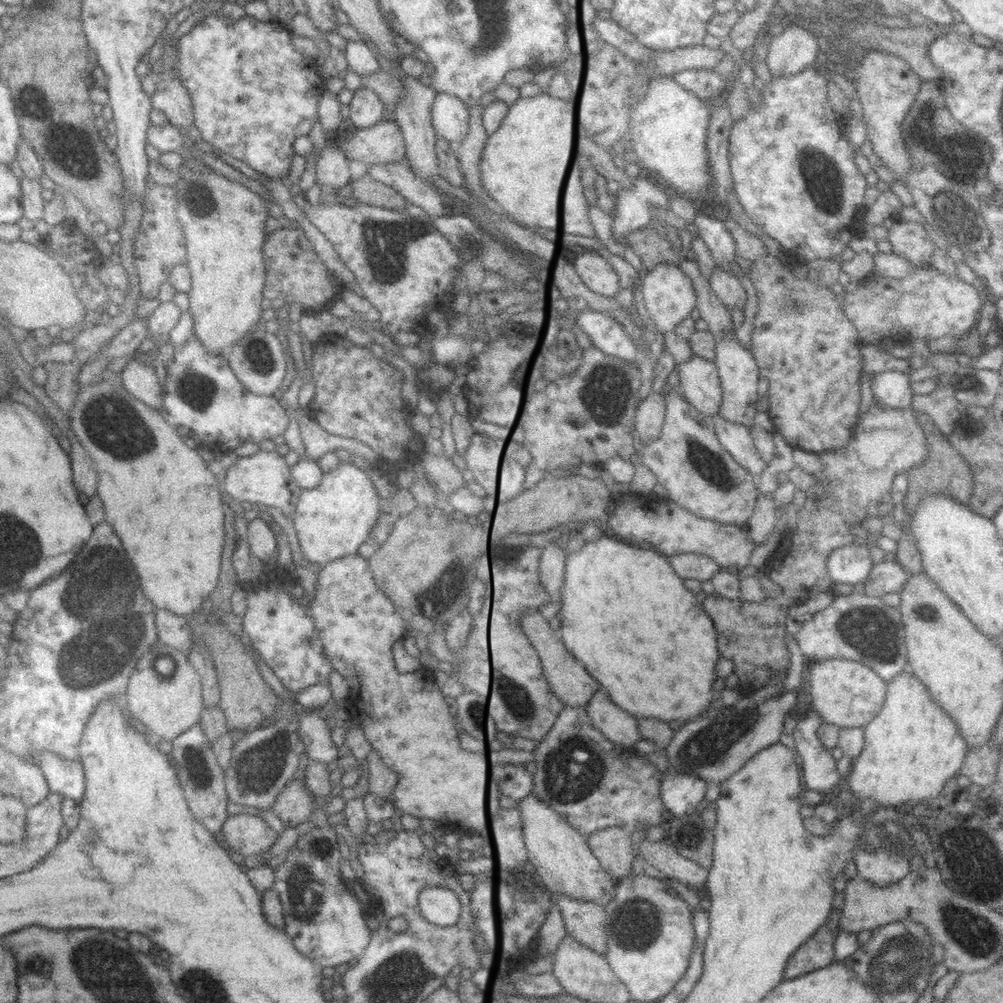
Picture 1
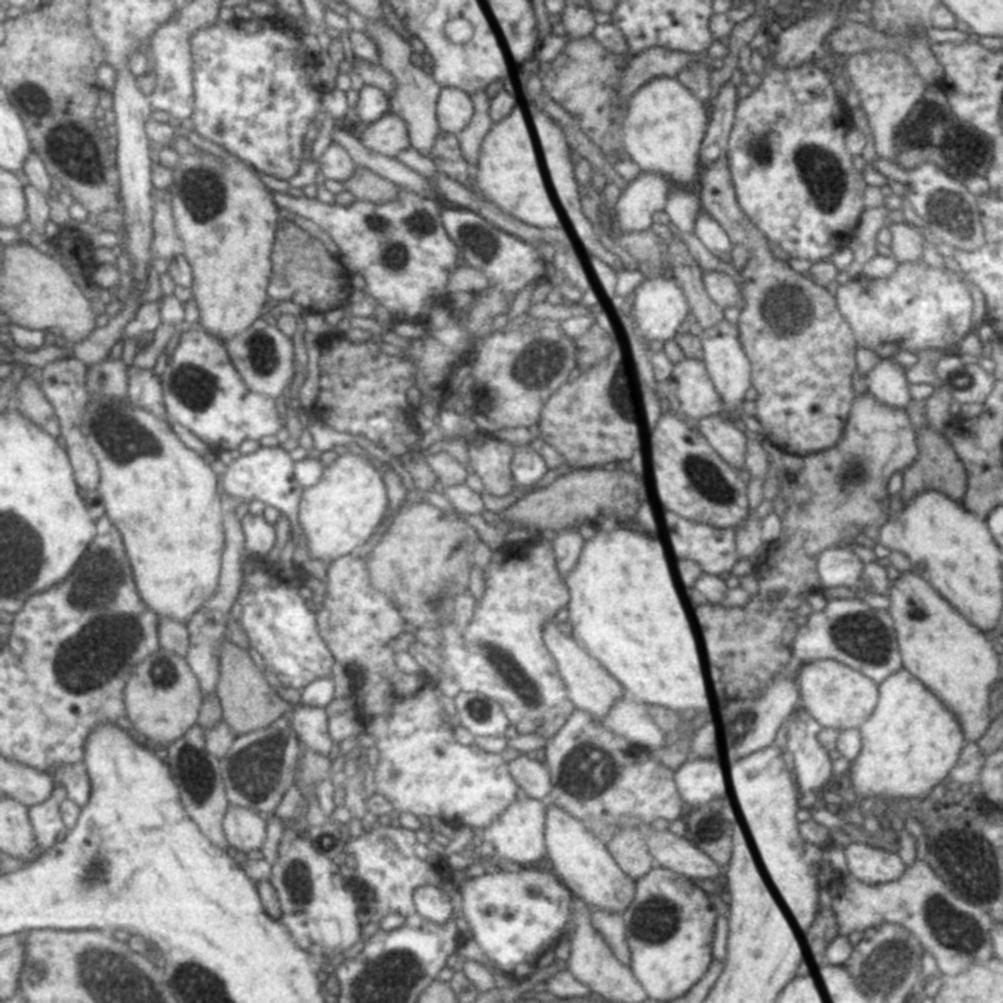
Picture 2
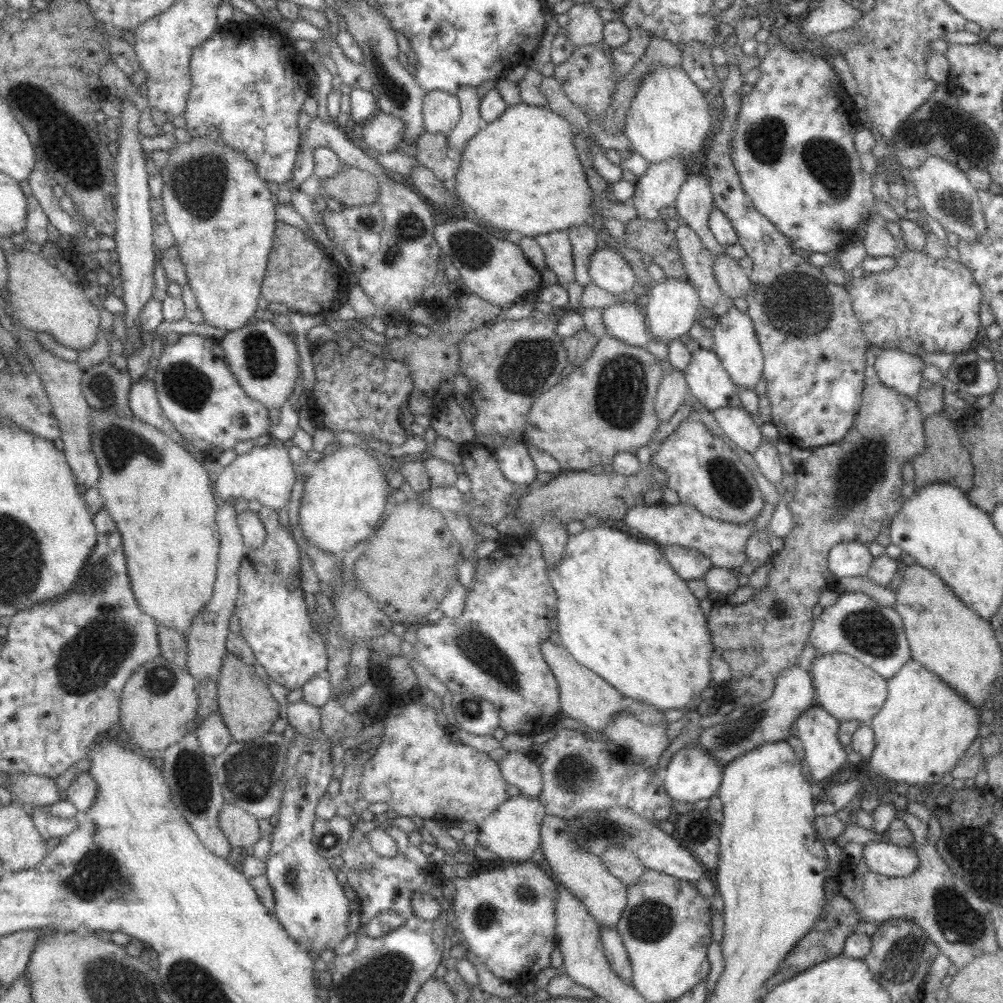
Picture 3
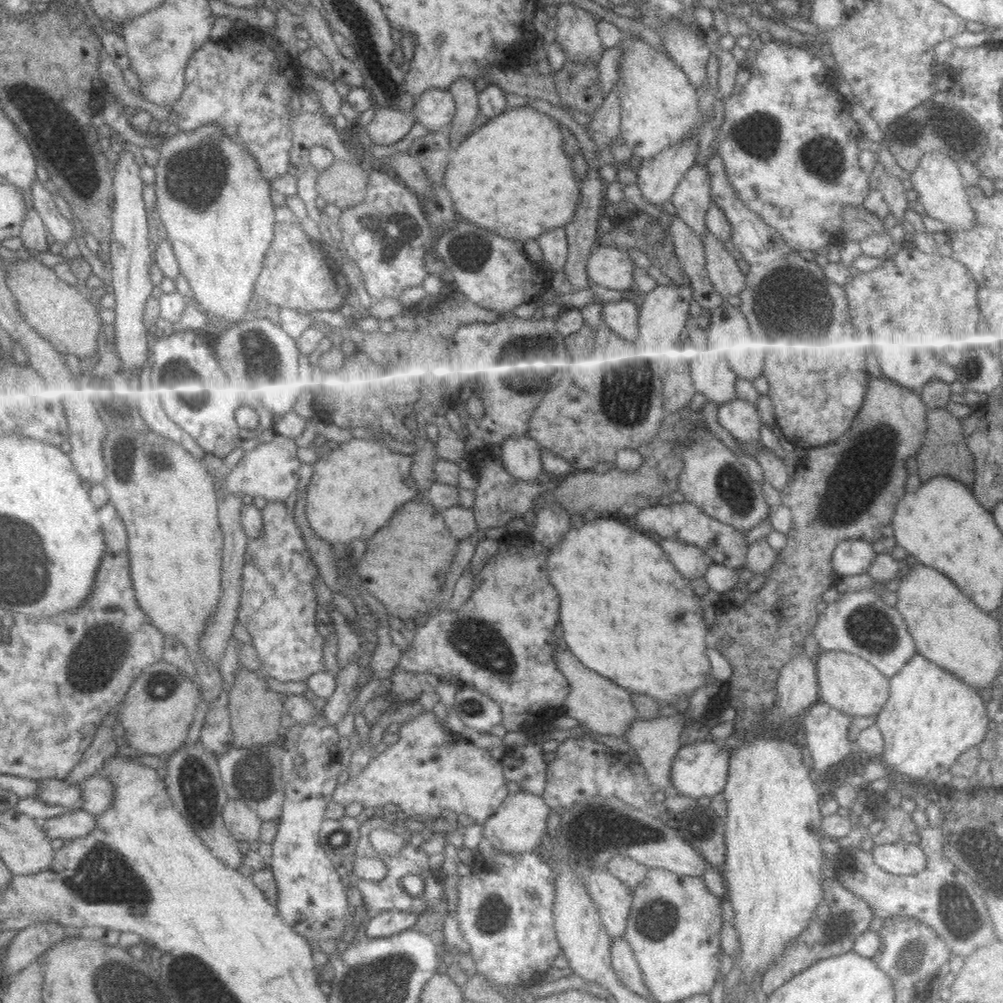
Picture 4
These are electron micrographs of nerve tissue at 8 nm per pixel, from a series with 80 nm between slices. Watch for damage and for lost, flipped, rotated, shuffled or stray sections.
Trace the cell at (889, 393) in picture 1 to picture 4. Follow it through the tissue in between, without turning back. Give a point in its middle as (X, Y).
(897, 361)

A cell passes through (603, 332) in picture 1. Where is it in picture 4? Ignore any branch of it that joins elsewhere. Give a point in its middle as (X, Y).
(622, 317)

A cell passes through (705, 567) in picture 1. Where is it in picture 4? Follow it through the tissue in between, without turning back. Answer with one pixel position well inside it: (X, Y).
(690, 562)

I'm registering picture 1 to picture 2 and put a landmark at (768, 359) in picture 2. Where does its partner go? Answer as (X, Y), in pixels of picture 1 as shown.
(775, 354)

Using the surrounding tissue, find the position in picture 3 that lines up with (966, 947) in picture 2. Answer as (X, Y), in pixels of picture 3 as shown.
(976, 944)

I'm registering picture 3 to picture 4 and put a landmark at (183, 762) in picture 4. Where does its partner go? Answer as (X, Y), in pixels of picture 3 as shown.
(179, 762)

